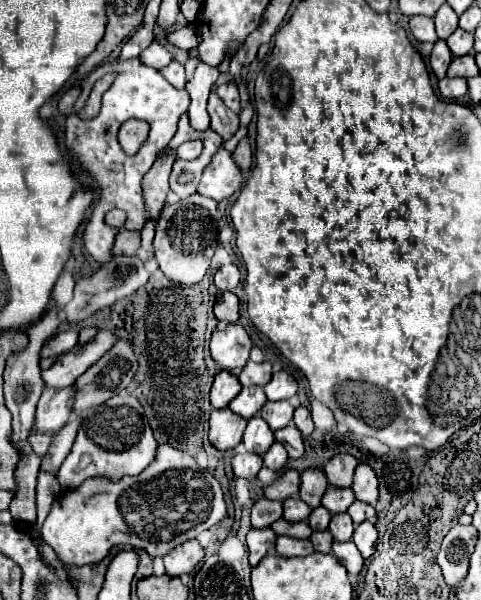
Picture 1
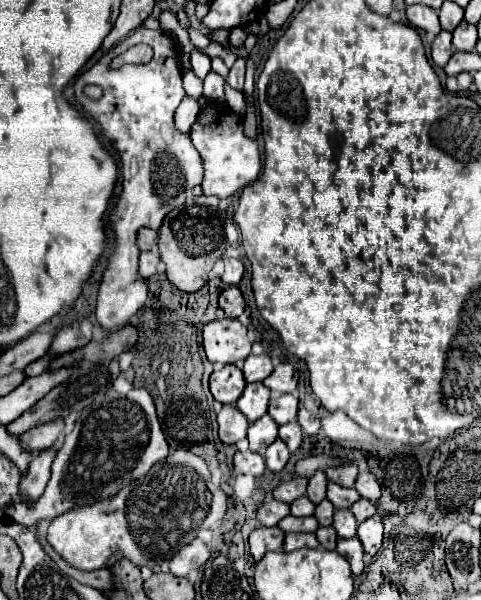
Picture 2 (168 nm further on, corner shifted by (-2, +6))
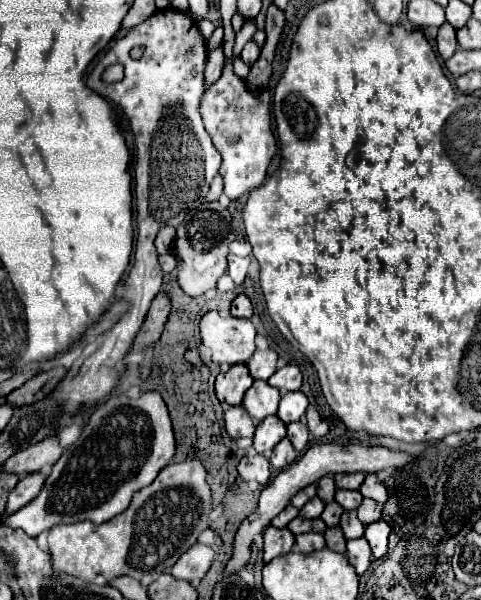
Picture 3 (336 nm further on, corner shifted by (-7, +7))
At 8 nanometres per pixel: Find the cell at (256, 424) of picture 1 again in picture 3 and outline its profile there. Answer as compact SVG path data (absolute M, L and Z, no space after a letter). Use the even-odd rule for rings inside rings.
M265 417L255 431L255 441L253 441L253 449L257 453L269 453L281 439L285 437L285 423L277 417Z

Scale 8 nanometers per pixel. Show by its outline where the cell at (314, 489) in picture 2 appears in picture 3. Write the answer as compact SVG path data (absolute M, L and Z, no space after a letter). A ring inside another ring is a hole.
M323 477L323 479L319 479L319 483L317 483L317 497L323 501L323 503L329 503L329 501L333 501L333 495L335 495L335 483L333 483L333 477Z

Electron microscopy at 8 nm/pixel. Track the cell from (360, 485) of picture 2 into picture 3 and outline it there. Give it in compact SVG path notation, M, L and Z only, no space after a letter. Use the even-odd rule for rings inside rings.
M373 473L365 477L365 481L359 487L359 491L361 491L363 497L369 497L369 499L377 501L379 505L383 505L387 501L387 489L385 489L385 485Z

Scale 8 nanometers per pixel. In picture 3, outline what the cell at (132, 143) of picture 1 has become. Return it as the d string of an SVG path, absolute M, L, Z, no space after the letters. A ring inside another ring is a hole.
M219 47L215 51L209 51L205 65L205 87L211 87L221 77L221 69L223 69L223 51Z

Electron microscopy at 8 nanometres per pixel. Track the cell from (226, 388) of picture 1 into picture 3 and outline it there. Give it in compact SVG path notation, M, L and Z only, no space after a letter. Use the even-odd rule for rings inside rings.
M233 365L227 373L219 373L215 381L215 393L221 403L241 405L245 391L251 387L253 377L245 365Z

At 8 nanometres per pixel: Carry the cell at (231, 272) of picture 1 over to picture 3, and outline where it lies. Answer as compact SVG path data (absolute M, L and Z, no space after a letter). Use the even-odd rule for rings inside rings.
M229 255L229 267L227 267L227 273L231 275L231 279L235 281L235 285L241 285L245 275L247 275L247 267L249 267L251 259L249 257L235 257L235 255Z

